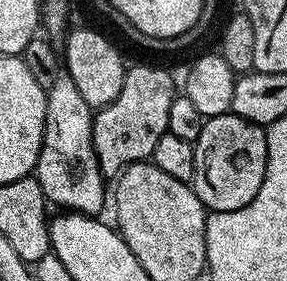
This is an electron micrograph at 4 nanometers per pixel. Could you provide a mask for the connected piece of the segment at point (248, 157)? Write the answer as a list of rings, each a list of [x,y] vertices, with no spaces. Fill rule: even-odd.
[[[227,113],[211,115],[203,122],[200,137],[193,143],[196,153],[196,173],[194,174],[193,189],[200,197],[200,201],[210,211],[231,211],[240,209],[260,193],[260,185],[266,176],[266,158],[268,145],[266,131],[244,117]]]

